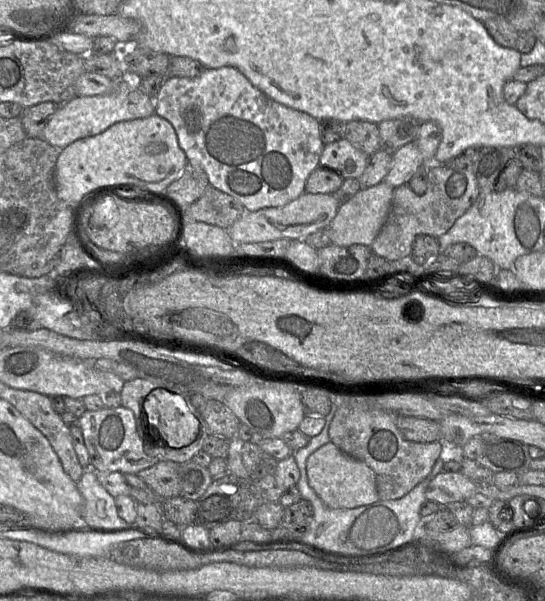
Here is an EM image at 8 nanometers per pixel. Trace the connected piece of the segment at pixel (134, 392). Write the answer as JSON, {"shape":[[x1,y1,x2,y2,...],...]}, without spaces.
{"shape":[[139,377,126,381,120,392,121,406,130,409,134,413,139,435,147,429,147,439,150,435,152,440,152,430,150,426,148,427,149,422,143,409,143,403,146,396,156,388,165,388,172,393,183,396,181,391,174,388,174,386,165,386,163,382,150,382]]}

